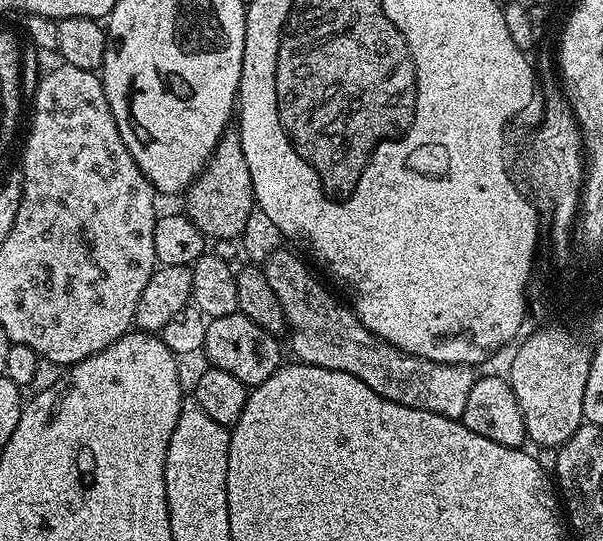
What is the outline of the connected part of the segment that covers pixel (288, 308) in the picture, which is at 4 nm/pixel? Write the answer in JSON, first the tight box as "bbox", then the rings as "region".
{"bbox":[262,249,477,420],"region":[[[280,249],[272,253],[262,264],[265,277],[269,281],[269,289],[277,293],[277,301],[281,301],[283,306],[283,315],[286,326],[289,328],[289,335],[291,331],[291,351],[295,354],[292,356],[300,363],[317,365],[325,369],[337,369],[341,373],[353,373],[353,377],[365,381],[369,389],[373,389],[381,397],[397,405],[405,405],[413,409],[437,413],[441,417],[462,420],[465,413],[465,400],[468,399],[469,389],[473,389],[477,378],[476,368],[462,363],[434,363],[428,359],[398,351],[393,345],[383,342],[372,331],[365,329],[363,322],[356,317],[354,310],[346,302],[345,304],[338,303],[327,292],[326,285],[322,283],[324,280],[318,274],[315,276],[307,268],[308,260],[302,254],[299,255],[294,255],[293,252],[286,251],[286,249]]]}

